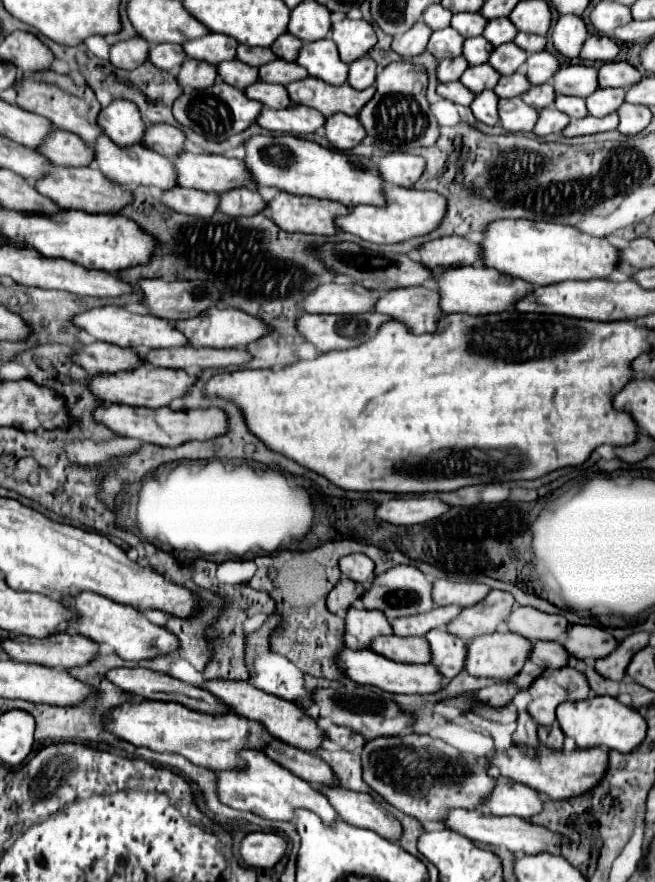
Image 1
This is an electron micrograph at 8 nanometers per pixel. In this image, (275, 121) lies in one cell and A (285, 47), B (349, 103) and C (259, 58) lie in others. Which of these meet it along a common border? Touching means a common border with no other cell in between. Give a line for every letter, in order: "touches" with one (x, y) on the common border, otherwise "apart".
A: apart
B: touches (310, 107)
C: apart

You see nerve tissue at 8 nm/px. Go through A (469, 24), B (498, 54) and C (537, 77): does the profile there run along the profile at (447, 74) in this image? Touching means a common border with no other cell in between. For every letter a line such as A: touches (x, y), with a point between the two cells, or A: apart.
A: apart
B: apart
C: apart

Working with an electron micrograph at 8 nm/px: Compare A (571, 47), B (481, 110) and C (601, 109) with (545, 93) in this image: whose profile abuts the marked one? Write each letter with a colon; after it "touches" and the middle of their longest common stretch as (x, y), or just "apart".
A: apart
B: apart
C: apart

